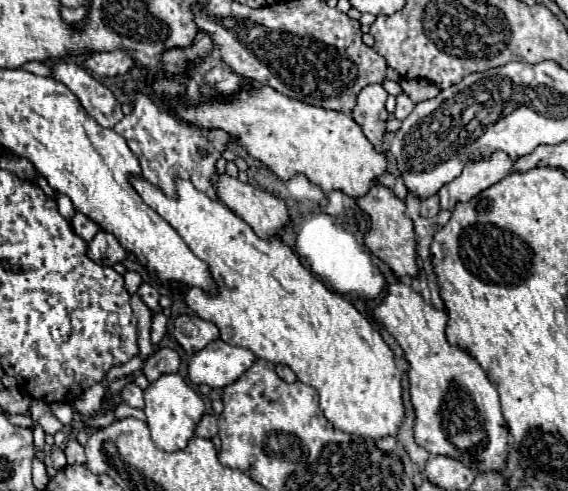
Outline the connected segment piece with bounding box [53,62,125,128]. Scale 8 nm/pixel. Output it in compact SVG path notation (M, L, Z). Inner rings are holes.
M57 62L53 64L53 78L63 82L81 102L81 106L105 128L113 128L125 114L121 112L121 104L113 96L109 88L105 88L99 80L89 76L77 64Z

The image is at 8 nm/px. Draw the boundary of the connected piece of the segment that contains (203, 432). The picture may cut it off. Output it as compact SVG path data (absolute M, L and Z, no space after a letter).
M205 414L205 416L199 420L197 428L195 428L195 436L213 438L213 436L217 434L217 424L219 424L219 420L217 420L215 414Z

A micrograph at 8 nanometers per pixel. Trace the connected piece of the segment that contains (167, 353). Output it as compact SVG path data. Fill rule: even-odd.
M157 348L151 358L143 362L143 374L149 382L157 380L161 372L177 372L179 368L179 354L171 348Z

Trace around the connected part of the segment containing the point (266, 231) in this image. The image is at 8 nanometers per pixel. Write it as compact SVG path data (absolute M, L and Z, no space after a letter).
M215 174L211 182L219 200L237 212L257 236L275 236L277 230L289 222L287 206L277 196L239 182L229 174Z

